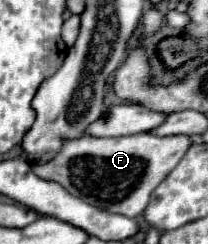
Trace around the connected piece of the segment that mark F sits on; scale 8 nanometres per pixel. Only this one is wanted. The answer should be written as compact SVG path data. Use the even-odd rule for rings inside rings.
M139 133L129 137L91 137L67 141L61 153L45 165L33 165L37 177L61 183L71 195L111 213L137 217L145 211L151 191L175 169L191 147L189 135L157 137Z

